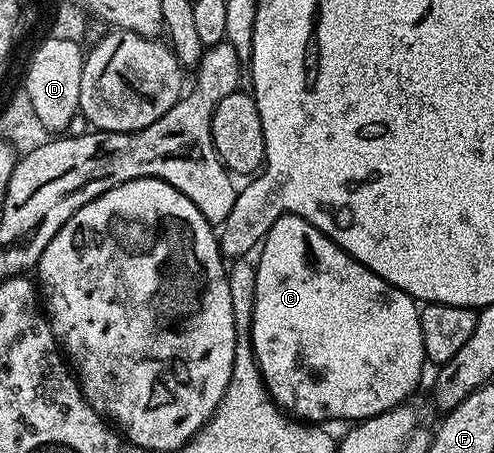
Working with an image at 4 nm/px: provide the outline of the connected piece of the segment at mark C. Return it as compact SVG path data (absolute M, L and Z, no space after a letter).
M282 214L278 220L266 232L266 241L261 241L258 260L254 264L256 270L256 294L254 295L254 309L252 310L252 322L250 323L250 341L254 347L254 357L258 363L258 369L266 388L270 391L270 397L283 412L302 422L326 422L322 420L350 420L349 422L361 422L384 414L392 410L397 404L405 404L410 396L418 388L422 380L422 371L428 368L426 351L424 350L424 334L420 326L419 301L414 300L404 290L392 286L384 278L380 278L372 270L368 270L359 262L347 254L343 248L330 240L316 226L312 226L304 218L293 214Z

